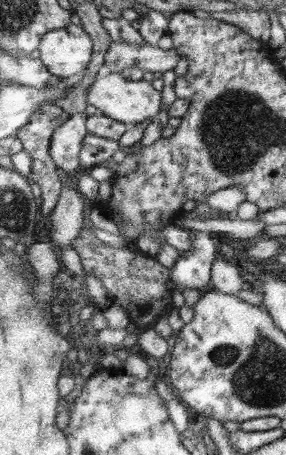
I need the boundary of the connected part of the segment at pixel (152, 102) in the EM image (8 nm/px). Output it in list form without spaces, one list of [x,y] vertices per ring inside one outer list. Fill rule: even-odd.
[[[110,73],[105,77],[97,78],[89,86],[87,101],[97,108],[98,113],[129,125],[147,122],[156,116],[162,106],[162,94],[152,87],[151,81],[144,79],[133,81],[124,78],[121,73]]]

